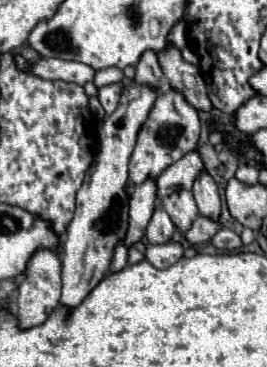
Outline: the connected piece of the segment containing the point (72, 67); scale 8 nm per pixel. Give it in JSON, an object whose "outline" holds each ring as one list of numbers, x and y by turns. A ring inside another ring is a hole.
{"outline":[[16,55,16,65,20,69,30,69,34,75,42,79,62,79,62,81,72,81,78,85,92,81,96,75,96,71,90,65,78,63,78,61,64,61,64,59,42,57,34,65,28,65,20,55]]}

